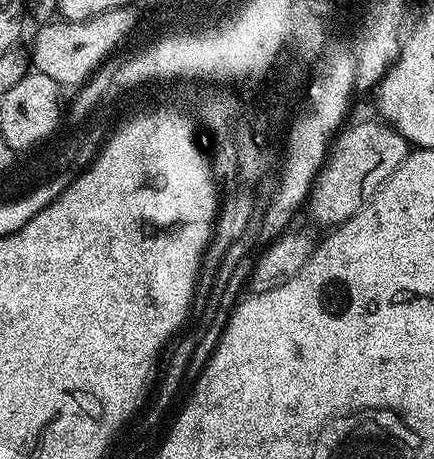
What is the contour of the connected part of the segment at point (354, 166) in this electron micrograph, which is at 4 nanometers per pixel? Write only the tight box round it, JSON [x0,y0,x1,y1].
[307,118,411,226]

